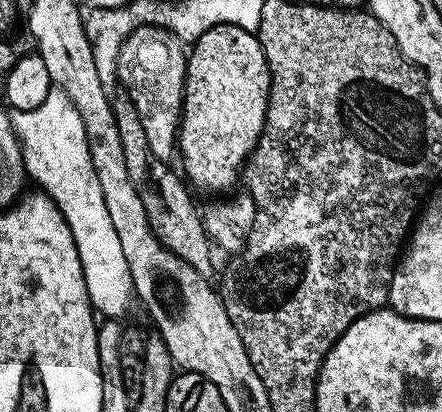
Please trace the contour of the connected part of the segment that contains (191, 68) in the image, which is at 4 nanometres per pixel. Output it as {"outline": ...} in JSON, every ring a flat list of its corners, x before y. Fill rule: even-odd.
{"outline":[[220,24,192,44,186,61,186,90,176,147,180,159,182,155,181,170,194,187,229,192,237,179,239,182,240,168,262,136,269,100,270,66,257,34]]}

